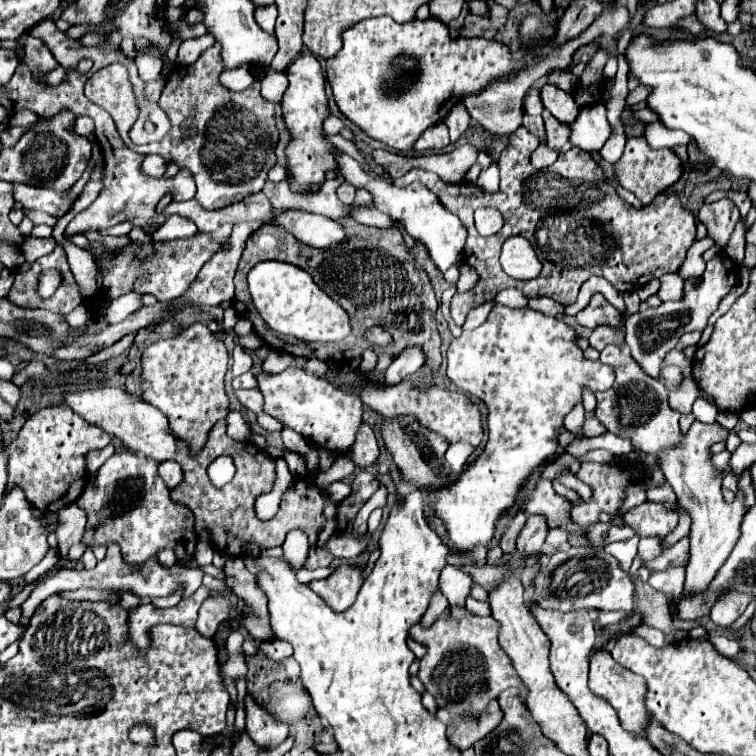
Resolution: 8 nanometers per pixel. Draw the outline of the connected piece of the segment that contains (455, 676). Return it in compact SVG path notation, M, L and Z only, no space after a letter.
M447 608L429 628L415 624L409 630L409 636L427 648L427 654L421 658L419 678L425 690L435 696L439 708L455 708L455 714L483 710L501 690L513 686L519 688L521 698L525 700L527 690L521 686L507 652L499 646L497 634L499 624L491 616L481 618L467 608Z

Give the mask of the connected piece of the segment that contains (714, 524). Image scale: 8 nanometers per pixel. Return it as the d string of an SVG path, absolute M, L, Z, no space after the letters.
M613 344L601 352L601 362L611 364L617 378L609 390L597 392L597 418L609 432L623 438L629 436L637 452L659 456L659 466L667 482L677 492L681 508L689 512L693 522L689 534L691 558L687 564L685 590L707 590L707 582L711 582L711 578L717 574L719 566L723 566L735 542L739 540L739 526L745 516L743 492L737 494L733 504L727 504L723 500L719 484L721 476L719 470L713 466L709 454L709 446L725 440L727 430L717 422L695 422L687 434L681 434L681 414L671 410L669 390L661 380L647 378L647 374L643 374L641 366L631 358L631 354Z

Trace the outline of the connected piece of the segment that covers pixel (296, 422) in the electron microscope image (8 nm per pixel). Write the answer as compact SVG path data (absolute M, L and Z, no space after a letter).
M261 366L255 372L259 382L259 392L263 394L263 410L279 420L285 428L295 430L317 448L323 448L331 454L347 454L355 442L357 430L363 424L363 402L349 392L335 388L329 382L321 382L319 378L289 366L281 374L269 374Z

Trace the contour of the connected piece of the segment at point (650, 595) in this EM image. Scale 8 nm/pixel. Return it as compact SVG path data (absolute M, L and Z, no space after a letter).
M637 555L633 560L633 566L629 569L629 574L635 578L635 586L637 586L637 606L643 612L643 620L645 624L651 624L653 628L659 628L667 638L665 638L665 646L673 644L677 640L677 632L679 628L673 624L671 616L669 616L669 608L665 602L665 596L651 590L651 586L637 582L637 570L641 568L640 557Z

